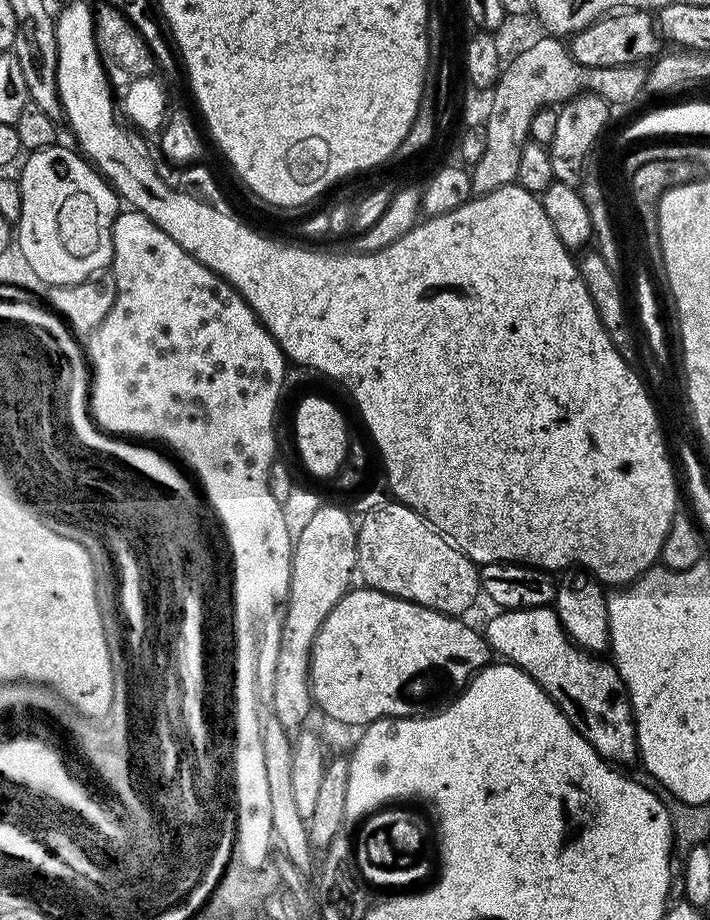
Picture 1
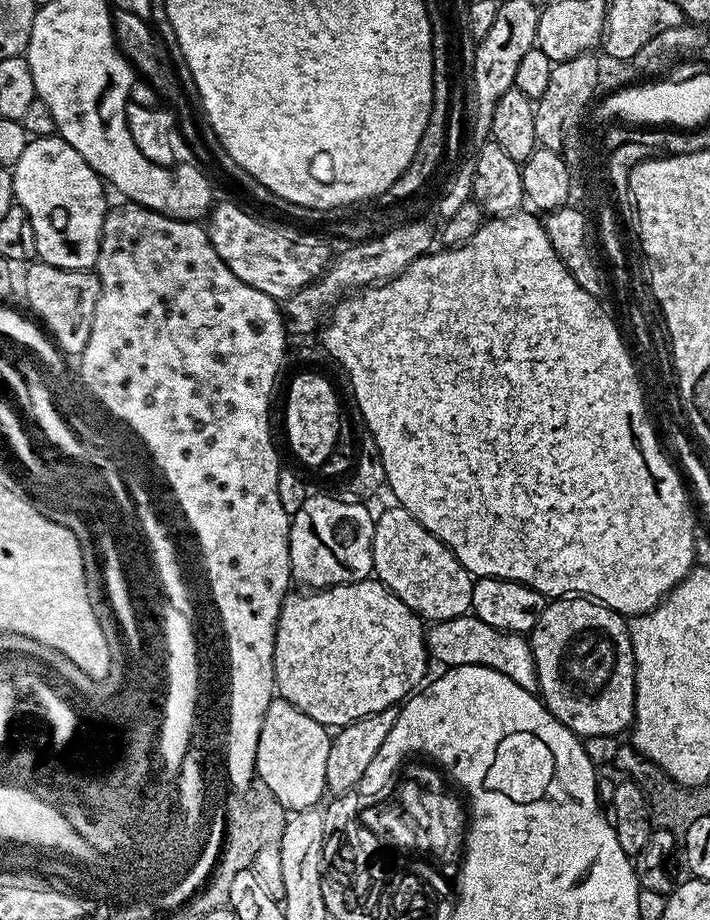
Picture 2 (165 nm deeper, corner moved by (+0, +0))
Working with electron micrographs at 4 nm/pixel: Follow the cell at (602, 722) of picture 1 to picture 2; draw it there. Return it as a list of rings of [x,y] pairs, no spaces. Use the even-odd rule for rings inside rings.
[[[465,614],[453,620],[437,620],[427,629],[426,647],[428,655],[433,661],[436,660],[440,666],[457,668],[467,664],[477,664],[490,670],[498,670],[498,674],[506,674],[510,682],[518,682],[527,692],[536,692],[540,687],[540,679],[536,676],[536,659],[532,656],[532,645],[521,633],[518,632],[499,632],[494,630],[494,626],[486,626],[477,616]]]

